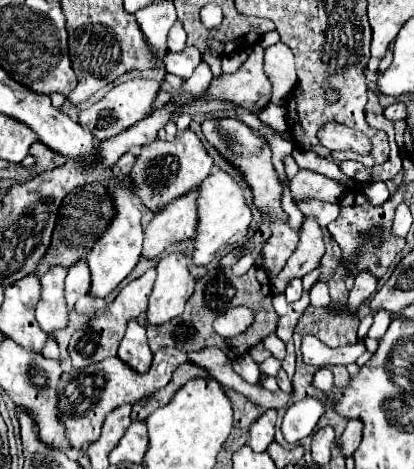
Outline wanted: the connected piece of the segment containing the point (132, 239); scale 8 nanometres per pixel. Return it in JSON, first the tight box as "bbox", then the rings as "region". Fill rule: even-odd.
{"bbox":[87,177,143,297],"region":[[[111,177],[107,183],[107,193],[113,201],[113,221],[109,221],[109,229],[99,237],[99,241],[93,245],[93,249],[87,255],[87,263],[91,267],[91,295],[93,297],[105,297],[109,295],[135,267],[141,255],[141,243],[143,243],[143,227],[141,227],[141,205],[139,199],[133,197],[125,187],[117,183],[115,177]]]}

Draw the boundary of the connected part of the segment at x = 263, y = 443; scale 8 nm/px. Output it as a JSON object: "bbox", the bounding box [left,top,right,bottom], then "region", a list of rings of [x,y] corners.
{"bbox":[247,409,277,453],"region":[[[269,409],[269,411],[265,411],[265,413],[251,425],[247,445],[249,445],[255,453],[265,451],[265,447],[273,441],[273,435],[275,435],[275,419],[277,419],[277,411],[275,411],[275,409]]]}

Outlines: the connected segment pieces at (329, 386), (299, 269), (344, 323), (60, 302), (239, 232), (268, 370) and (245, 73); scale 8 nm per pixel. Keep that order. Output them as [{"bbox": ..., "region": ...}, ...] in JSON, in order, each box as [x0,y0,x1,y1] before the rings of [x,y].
[{"bbox":[313,367,333,395],"region":[[[327,367],[319,369],[319,371],[315,373],[313,385],[315,385],[317,389],[321,389],[323,393],[327,393],[327,395],[329,395],[329,393],[333,391],[333,373],[331,373]]]},{"bbox":[271,217,325,295],"region":[[[311,217],[303,219],[303,225],[299,229],[299,237],[301,239],[299,239],[295,253],[289,257],[283,271],[271,283],[273,295],[283,293],[291,279],[297,279],[297,277],[301,279],[303,275],[311,273],[319,265],[321,257],[325,255],[323,233],[321,233],[321,227],[317,225],[315,219],[311,219]]]},{"bbox":[295,305,359,371],"region":[[[309,305],[305,309],[305,313],[301,315],[297,327],[295,327],[295,347],[297,347],[297,369],[299,371],[317,371],[317,367],[313,365],[305,365],[301,359],[301,339],[303,335],[311,333],[315,337],[319,337],[325,345],[329,347],[341,347],[341,345],[351,345],[357,343],[357,325],[359,319],[349,317],[345,313],[335,313],[331,309],[317,309],[313,305]]]},{"bbox":[35,267,67,335],"region":[[[53,267],[41,277],[43,293],[35,309],[39,327],[49,335],[57,329],[67,327],[67,305],[63,299],[63,279],[67,275],[65,267]]]},{"bbox":[191,171,251,265],"region":[[[213,171],[199,187],[197,197],[197,233],[195,233],[195,249],[191,255],[193,265],[207,265],[217,253],[221,253],[227,245],[241,241],[247,235],[247,227],[251,223],[251,207],[245,203],[245,185],[237,183],[235,177],[225,171]]]},{"bbox":[259,356,281,376],"region":[[[271,356],[264,362],[259,363],[259,369],[261,373],[265,373],[267,376],[276,376],[281,368],[281,361]]]},{"bbox":[207,43,271,111],"region":[[[255,43],[248,48],[247,61],[233,75],[213,79],[207,99],[231,101],[245,111],[259,111],[271,99],[271,85],[263,71],[263,47]]]}]

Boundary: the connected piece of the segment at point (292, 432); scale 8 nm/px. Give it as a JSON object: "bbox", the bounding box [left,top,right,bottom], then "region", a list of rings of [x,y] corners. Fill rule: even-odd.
{"bbox":[281,397,327,443],"region":[[[309,397],[309,399],[301,399],[297,403],[293,403],[281,423],[281,433],[285,437],[287,443],[297,443],[303,437],[311,435],[311,431],[315,429],[315,425],[319,423],[319,419],[325,415],[327,407],[321,399]]]}

